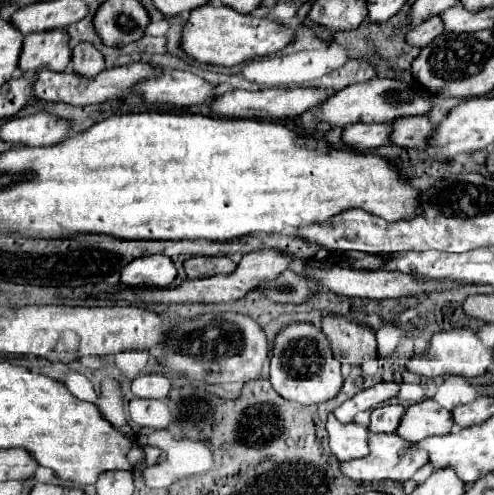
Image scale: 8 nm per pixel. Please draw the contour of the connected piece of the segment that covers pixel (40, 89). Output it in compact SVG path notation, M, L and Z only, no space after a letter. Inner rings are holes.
M144 63L112 67L92 79L82 79L82 77L76 77L74 73L52 73L48 69L42 69L36 73L36 81L34 81L32 89L34 89L34 97L40 101L68 103L68 105L94 105L94 103L104 103L104 101L116 99L116 97L126 97L128 89L134 85L134 81L146 79L154 73L156 73L156 69L150 65L144 65Z

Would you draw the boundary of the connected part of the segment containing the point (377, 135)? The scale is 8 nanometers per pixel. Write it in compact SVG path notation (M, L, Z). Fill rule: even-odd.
M364 123L348 125L342 131L342 143L354 151L370 151L388 141L390 129L392 129L390 125L382 125L382 123L380 125L364 125Z

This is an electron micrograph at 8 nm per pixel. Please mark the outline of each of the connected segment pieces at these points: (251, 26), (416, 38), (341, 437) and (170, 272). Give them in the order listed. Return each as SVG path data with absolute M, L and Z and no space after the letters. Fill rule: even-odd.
M204 5L190 11L190 17L180 35L180 47L198 63L238 65L254 57L266 57L280 51L292 41L292 31L284 25L256 15L242 15L226 5Z
M432 17L428 21L422 21L420 25L414 25L408 35L406 35L406 43L412 47L426 47L434 37L438 37L442 33L442 25L438 17Z
M332 413L328 415L326 431L330 435L330 449L340 461L366 457L370 453L370 429L358 423L340 423Z
M166 255L140 257L122 269L120 283L124 287L168 287L176 277L176 267Z

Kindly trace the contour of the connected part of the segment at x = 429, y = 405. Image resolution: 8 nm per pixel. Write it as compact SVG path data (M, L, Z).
M424 399L416 405L410 405L400 421L400 437L416 443L432 435L450 433L454 427L452 411L440 407L434 399Z

